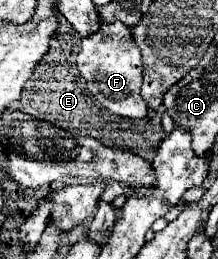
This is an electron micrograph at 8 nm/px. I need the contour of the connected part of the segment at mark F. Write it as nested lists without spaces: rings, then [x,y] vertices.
[[[101,24],[101,28],[81,40],[77,66],[87,80],[91,94],[113,114],[127,118],[143,118],[147,106],[139,94],[141,90],[141,52],[131,36],[131,30],[121,24]]]

